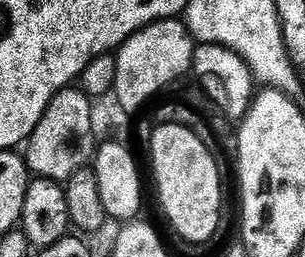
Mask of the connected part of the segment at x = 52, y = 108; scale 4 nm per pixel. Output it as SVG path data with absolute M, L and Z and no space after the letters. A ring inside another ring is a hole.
M81 89L58 91L24 146L25 162L31 175L62 184L76 171L91 165L96 153L96 141L94 142L94 110L90 106L93 106L91 99Z

